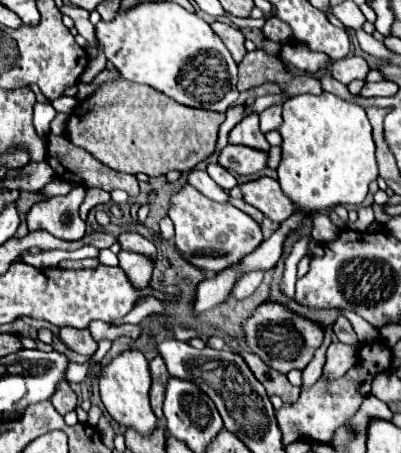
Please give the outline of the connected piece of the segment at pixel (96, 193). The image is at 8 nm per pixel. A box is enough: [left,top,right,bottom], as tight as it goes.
[81,188,111,220]

